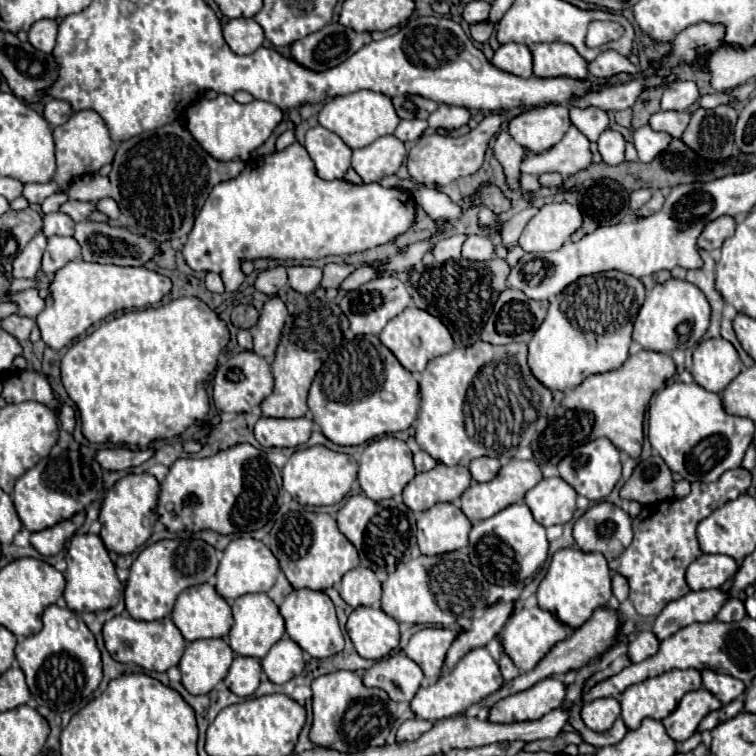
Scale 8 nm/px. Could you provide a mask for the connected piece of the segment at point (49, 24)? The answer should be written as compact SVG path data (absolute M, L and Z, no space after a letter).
M40 20L28 32L30 44L40 52L52 52L56 46L56 36L58 36L56 20Z

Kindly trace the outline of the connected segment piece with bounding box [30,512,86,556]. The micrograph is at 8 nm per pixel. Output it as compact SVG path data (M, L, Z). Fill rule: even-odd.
M78 512L76 516L62 520L54 528L46 528L44 532L34 532L30 536L30 542L42 556L54 556L66 546L68 538L84 524L84 520L86 520L86 514Z

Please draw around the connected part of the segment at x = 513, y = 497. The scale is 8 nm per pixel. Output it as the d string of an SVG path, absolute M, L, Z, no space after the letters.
M514 458L506 466L500 468L500 472L496 474L494 480L484 482L484 484L472 482L472 486L460 498L460 510L472 522L474 520L486 520L490 516L498 514L500 510L508 508L510 504L522 504L524 502L524 494L530 488L534 488L540 480L542 480L542 472L540 472L540 468L538 468L536 462L532 462L532 460L516 460Z

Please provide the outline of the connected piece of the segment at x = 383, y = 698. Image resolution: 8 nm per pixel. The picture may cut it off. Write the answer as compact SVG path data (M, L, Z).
M338 670L316 678L312 682L312 692L314 720L310 740L316 746L334 748L338 752L360 752L368 746L384 746L394 722L390 714L394 704L384 690L366 688L356 672Z

